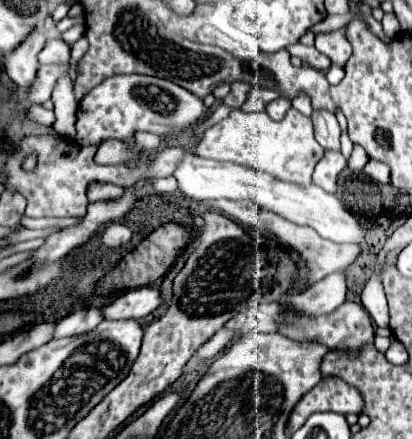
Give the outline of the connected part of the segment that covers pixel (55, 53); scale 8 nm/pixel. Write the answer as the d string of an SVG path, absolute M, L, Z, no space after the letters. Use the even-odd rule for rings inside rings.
M53 38L45 44L45 48L39 54L39 64L67 64L69 62L69 52L71 46L61 40L61 38Z

